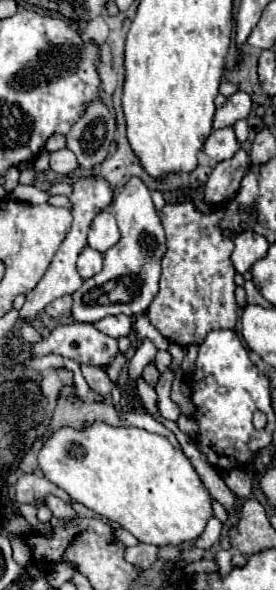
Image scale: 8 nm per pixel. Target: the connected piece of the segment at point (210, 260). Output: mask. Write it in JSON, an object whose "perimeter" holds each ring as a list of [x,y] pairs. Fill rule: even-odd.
{"perimeter":[[[185,197],[177,203],[165,203],[161,211],[157,211],[163,227],[165,227],[165,239],[167,239],[167,251],[161,259],[161,281],[159,281],[159,293],[147,307],[147,317],[157,327],[163,337],[169,341],[185,347],[185,343],[201,343],[209,331],[215,329],[235,329],[237,323],[237,303],[235,303],[235,269],[231,263],[231,251],[233,251],[233,233],[227,229],[221,229],[223,209],[213,209],[209,213],[197,211],[191,197]]]}

